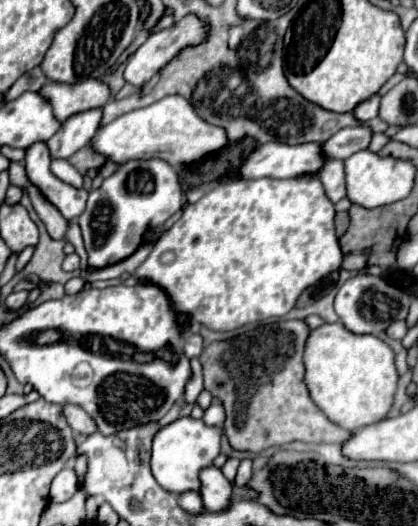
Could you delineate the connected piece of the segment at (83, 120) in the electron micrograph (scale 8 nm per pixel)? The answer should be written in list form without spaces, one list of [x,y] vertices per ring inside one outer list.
[[[102,107],[88,109],[68,117],[62,123],[62,127],[48,139],[50,155],[56,159],[68,159],[78,149],[86,147],[100,125],[100,119],[102,119]]]

